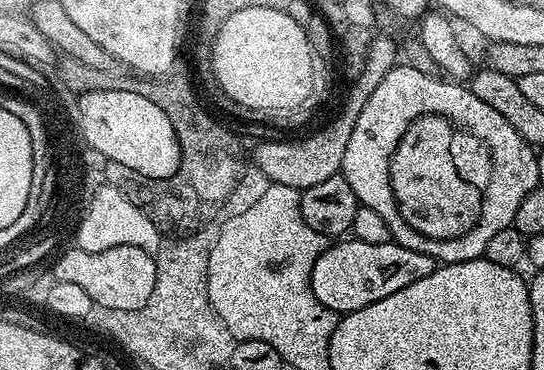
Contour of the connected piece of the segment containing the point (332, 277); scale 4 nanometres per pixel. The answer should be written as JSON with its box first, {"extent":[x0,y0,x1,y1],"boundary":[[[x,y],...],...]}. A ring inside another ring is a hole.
{"extent":[310,239,436,315],"boundary":[[[342,239],[331,244],[316,259],[310,272],[310,286],[316,299],[324,303],[336,315],[345,315],[352,311],[360,311],[360,307],[368,307],[368,303],[376,303],[376,299],[384,299],[396,291],[417,283],[436,267],[432,255],[424,255],[424,251],[412,251],[391,239],[388,243],[364,243],[353,239]]]}

